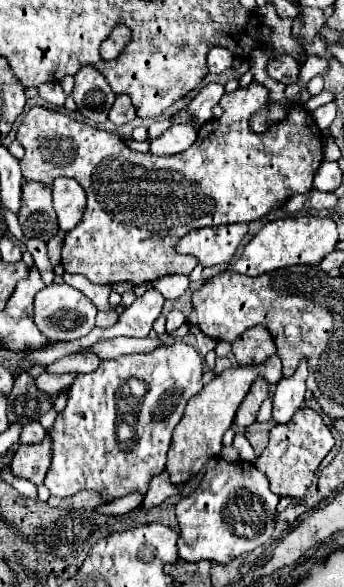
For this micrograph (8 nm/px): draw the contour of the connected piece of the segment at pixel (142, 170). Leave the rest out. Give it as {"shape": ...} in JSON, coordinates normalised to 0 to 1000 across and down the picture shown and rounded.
{"shape":[[[733,140],[721,150],[692,150],[674,160],[651,160],[640,170],[651,198],[593,211],[576,221],[570,242],[541,259],[506,266],[395,259],[326,225],[279,221],[145,184],[93,181],[47,225],[47,235],[76,256],[70,269],[58,273],[64,303],[76,310],[99,307],[140,317],[174,300],[221,303],[256,337],[238,378],[186,402],[186,460],[203,467],[238,467],[267,484],[378,480],[395,487],[413,480],[448,480],[488,467],[547,470],[576,443],[564,436],[523,436],[506,429],[506,419],[535,399],[593,385],[733,378],[820,351],[843,334],[901,327],[913,296],[936,279],[936,228],[901,191],[890,191],[878,181],[849,181],[831,204],[791,215],[779,225],[733,225],[721,204],[738,191],[762,187],[773,174],[779,153],[744,140]]]}

